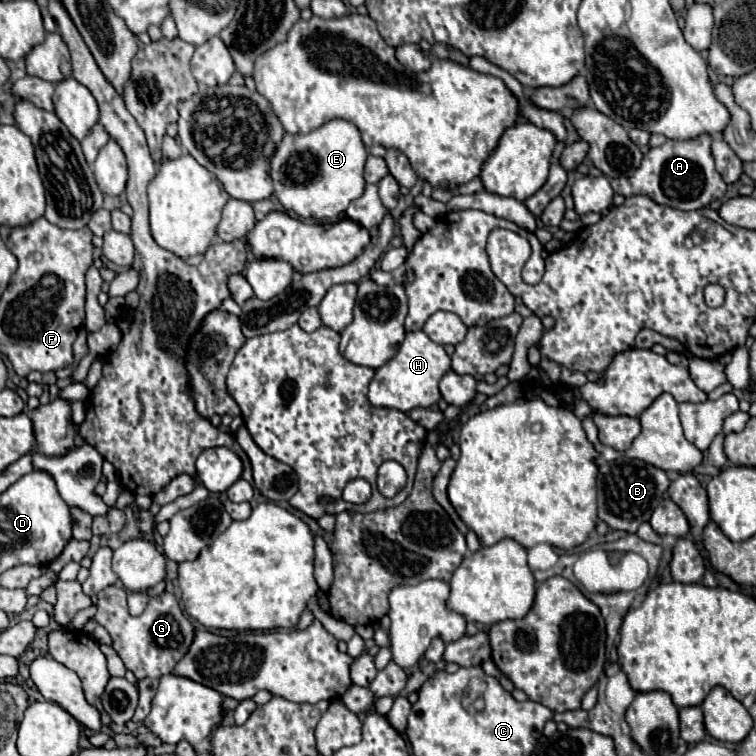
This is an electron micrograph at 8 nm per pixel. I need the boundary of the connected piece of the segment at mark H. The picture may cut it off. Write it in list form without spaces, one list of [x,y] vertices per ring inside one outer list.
[[[422,330],[408,332],[398,354],[374,372],[368,400],[372,406],[396,408],[400,412],[408,412],[412,408],[430,408],[440,400],[438,382],[448,370],[450,370],[450,356],[444,352],[440,344],[432,342]]]

